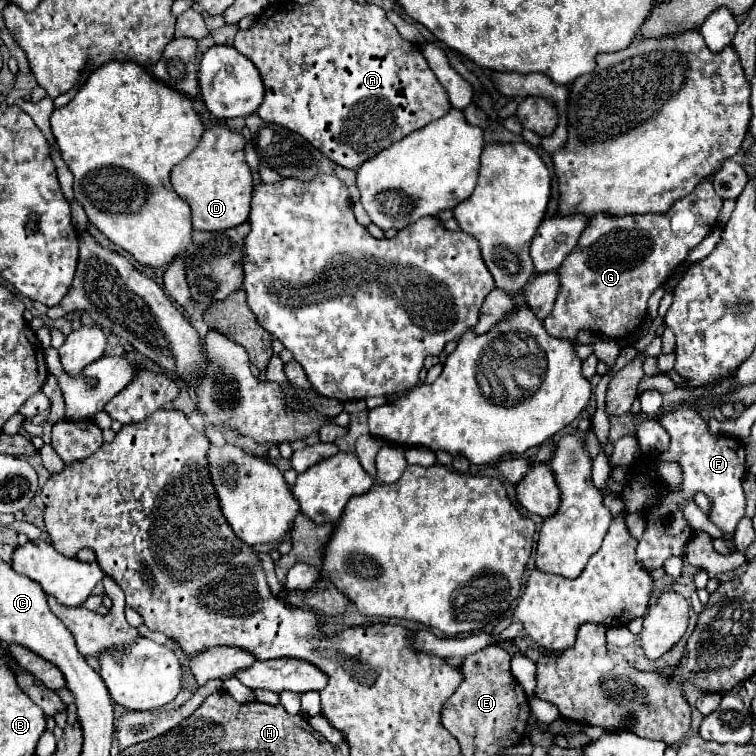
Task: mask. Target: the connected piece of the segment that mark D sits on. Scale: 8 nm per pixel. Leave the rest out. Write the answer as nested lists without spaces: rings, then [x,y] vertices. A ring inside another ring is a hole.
[[[208,127],[200,145],[172,169],[174,191],[190,205],[196,231],[226,231],[248,221],[254,181],[244,159],[244,147],[242,133],[228,127]]]

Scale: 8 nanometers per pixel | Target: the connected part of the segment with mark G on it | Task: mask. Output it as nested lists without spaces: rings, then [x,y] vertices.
[[[704,179],[694,187],[690,195],[674,201],[674,205],[666,213],[644,213],[644,215],[624,215],[624,217],[598,213],[596,217],[592,217],[578,245],[558,269],[560,293],[552,313],[544,319],[546,331],[552,337],[562,337],[562,339],[576,339],[576,333],[580,329],[588,329],[596,335],[606,335],[610,339],[620,339],[634,333],[646,319],[646,303],[650,295],[658,287],[662,287],[668,281],[668,277],[686,261],[688,253],[708,237],[708,233],[718,221],[720,209],[722,209],[722,199],[712,189],[712,183]]]

